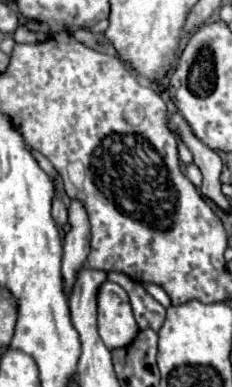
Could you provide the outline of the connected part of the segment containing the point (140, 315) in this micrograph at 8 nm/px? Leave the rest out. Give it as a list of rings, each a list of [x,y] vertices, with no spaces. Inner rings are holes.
[[[108,273],[108,281],[118,283],[130,297],[136,323],[140,327],[160,327],[166,317],[166,309],[142,287],[142,283],[132,281],[122,273]]]

